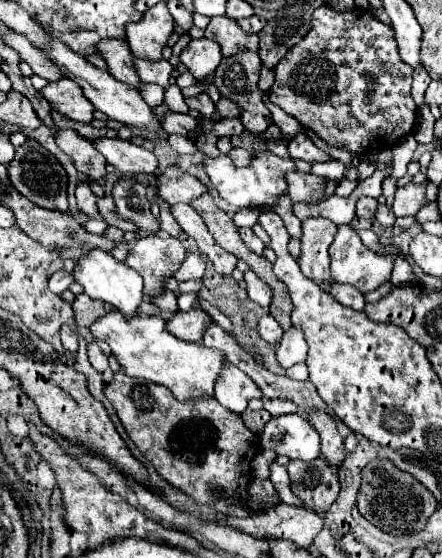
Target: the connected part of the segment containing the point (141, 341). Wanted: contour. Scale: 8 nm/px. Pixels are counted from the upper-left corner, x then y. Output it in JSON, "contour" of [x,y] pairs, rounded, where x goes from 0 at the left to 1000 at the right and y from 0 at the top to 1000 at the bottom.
{"contour":[[[253,557],[222,572],[204,593],[217,608],[235,608],[267,651],[276,654],[281,668],[294,676],[321,676],[344,686],[371,690],[389,701],[394,715],[407,722],[484,711],[484,690],[493,683],[498,665],[507,661],[507,636],[452,615],[425,615],[385,600],[371,586],[367,568],[303,568],[285,575],[276,561]]]}

